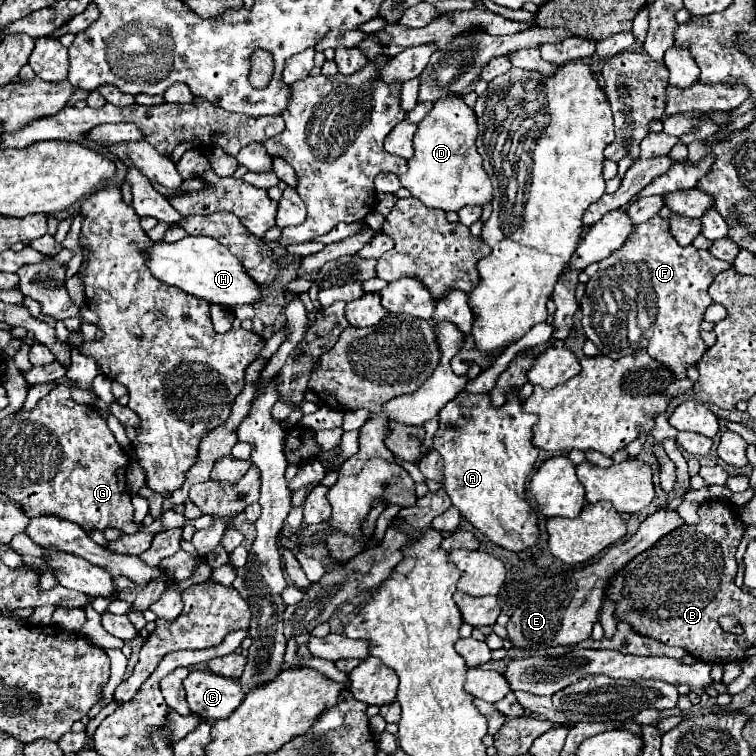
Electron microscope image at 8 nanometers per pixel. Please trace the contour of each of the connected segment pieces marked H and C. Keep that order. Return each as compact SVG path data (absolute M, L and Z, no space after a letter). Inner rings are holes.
M185 236L175 244L155 242L147 252L149 270L165 284L177 286L185 294L195 298L207 300L209 304L221 306L241 306L241 304L255 304L263 300L263 292L259 284L245 272L243 264L229 252L227 246L219 244L215 238L209 236Z
M191 672L183 686L191 712L209 722L229 718L245 698L237 682L211 672Z

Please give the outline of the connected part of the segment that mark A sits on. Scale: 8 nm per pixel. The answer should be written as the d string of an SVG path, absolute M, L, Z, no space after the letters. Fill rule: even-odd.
M461 392L457 398L441 408L441 426L433 438L433 448L445 462L443 486L453 506L457 506L461 514L497 546L511 552L523 552L539 542L537 514L525 498L525 486L539 456L539 450L531 444L531 428L537 422L537 416L525 414L521 410L521 400L513 392L507 398L507 404L503 404L501 408L493 408L487 394Z

